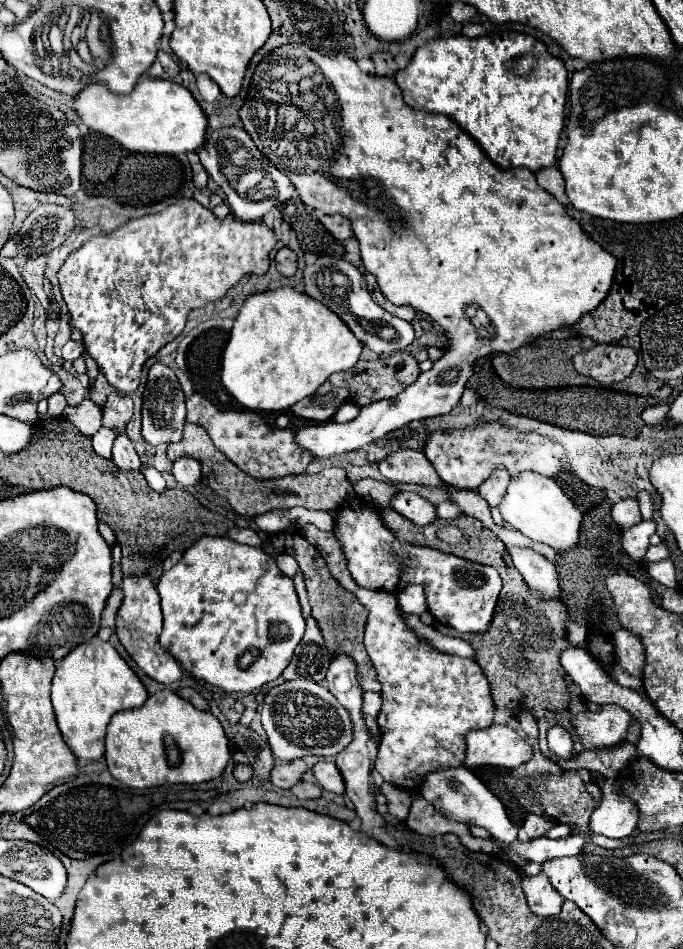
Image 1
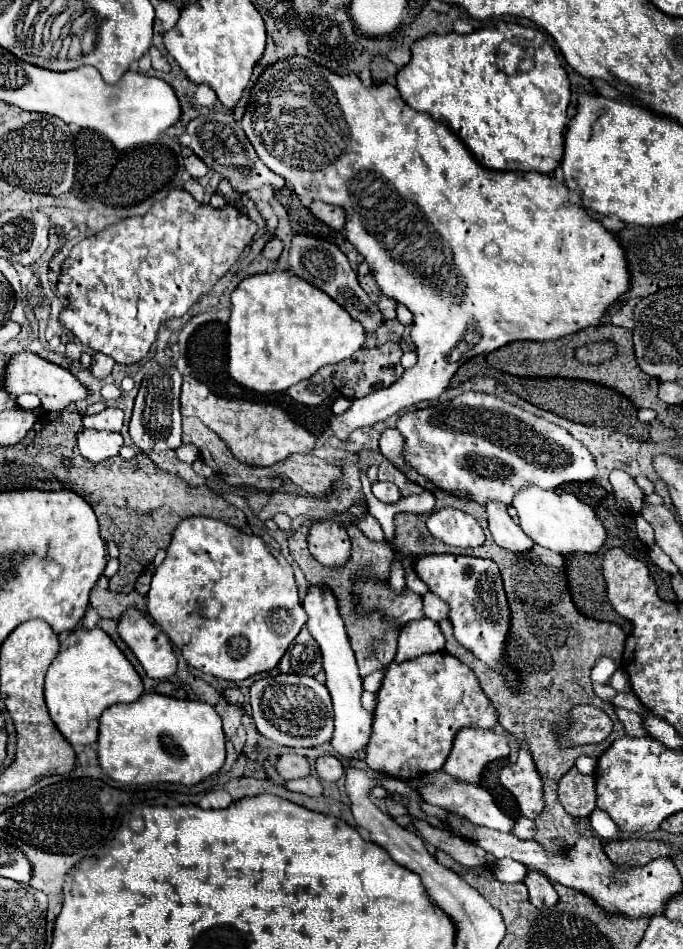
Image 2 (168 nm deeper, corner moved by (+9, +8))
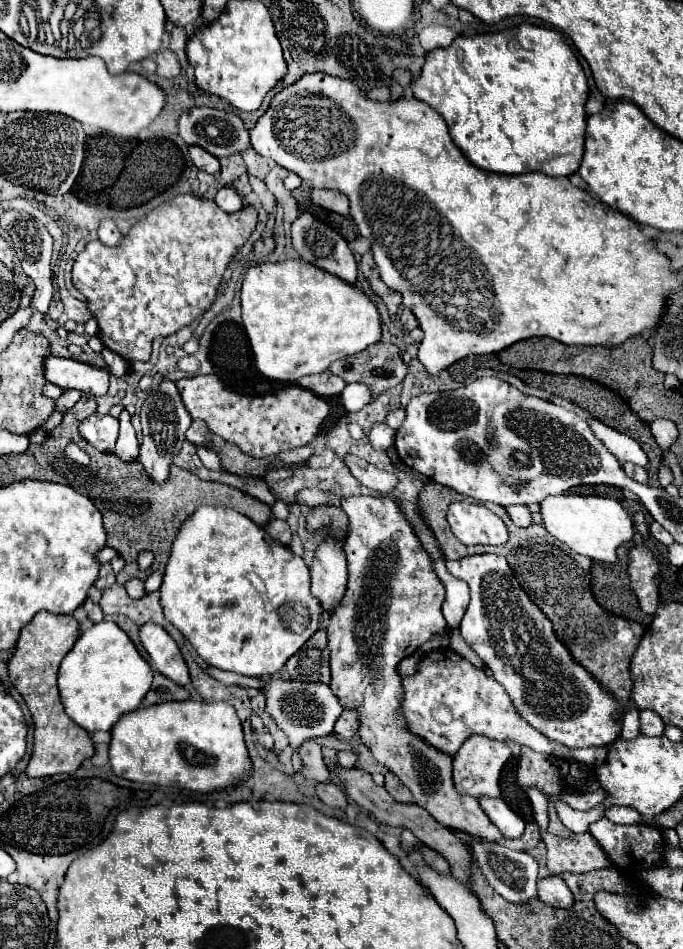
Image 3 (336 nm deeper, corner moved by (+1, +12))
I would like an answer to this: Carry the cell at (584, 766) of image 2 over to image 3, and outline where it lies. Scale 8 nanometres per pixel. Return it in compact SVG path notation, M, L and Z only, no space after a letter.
M440 648L438 652L426 654L422 658L422 664L418 664L418 672L414 676L402 678L402 690L404 696L400 712L410 732L426 740L426 744L430 744L432 748L446 752L448 756L454 756L468 736L482 734L494 740L510 738L536 752L556 756L560 754L592 768L600 766L606 760L606 746L570 750L562 748L562 744L546 740L546 736L530 728L530 724L526 724L526 720L522 720L518 712L514 712L514 706L506 696L506 690L490 674L478 670L474 664L454 654L450 648Z

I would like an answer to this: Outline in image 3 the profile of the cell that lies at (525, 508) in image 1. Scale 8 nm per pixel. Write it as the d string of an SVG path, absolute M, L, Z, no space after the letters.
M578 494L546 496L546 500L540 502L540 514L544 520L544 528L554 538L568 544L570 550L600 562L616 562L618 546L632 540L634 536L630 516L622 508L622 504L612 498L578 496Z

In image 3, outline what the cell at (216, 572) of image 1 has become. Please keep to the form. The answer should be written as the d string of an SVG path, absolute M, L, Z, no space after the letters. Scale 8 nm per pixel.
M210 506L198 508L178 530L160 586L160 604L164 616L186 636L206 664L258 678L276 674L318 630L322 616L318 600L310 594L310 572L300 556L270 540L260 526L240 512Z

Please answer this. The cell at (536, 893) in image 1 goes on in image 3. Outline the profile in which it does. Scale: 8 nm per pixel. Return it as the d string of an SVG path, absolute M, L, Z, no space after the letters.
M546 876L538 880L538 898L554 908L570 908L574 904L572 892L560 876Z

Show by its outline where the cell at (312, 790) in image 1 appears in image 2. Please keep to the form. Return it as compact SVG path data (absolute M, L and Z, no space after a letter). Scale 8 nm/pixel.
M306 776L302 780L292 780L292 782L286 782L286 788L292 790L292 792L300 792L300 794L306 794L306 796L322 796L324 788L322 788L322 782L316 778L316 776Z

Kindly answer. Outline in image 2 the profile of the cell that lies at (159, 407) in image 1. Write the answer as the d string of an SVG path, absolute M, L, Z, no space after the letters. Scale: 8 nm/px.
M158 366L152 374L146 374L132 412L130 420L130 438L134 446L138 446L144 454L150 452L162 452L162 450L174 450L182 444L182 414L180 414L180 386L182 376L176 368L170 366Z

